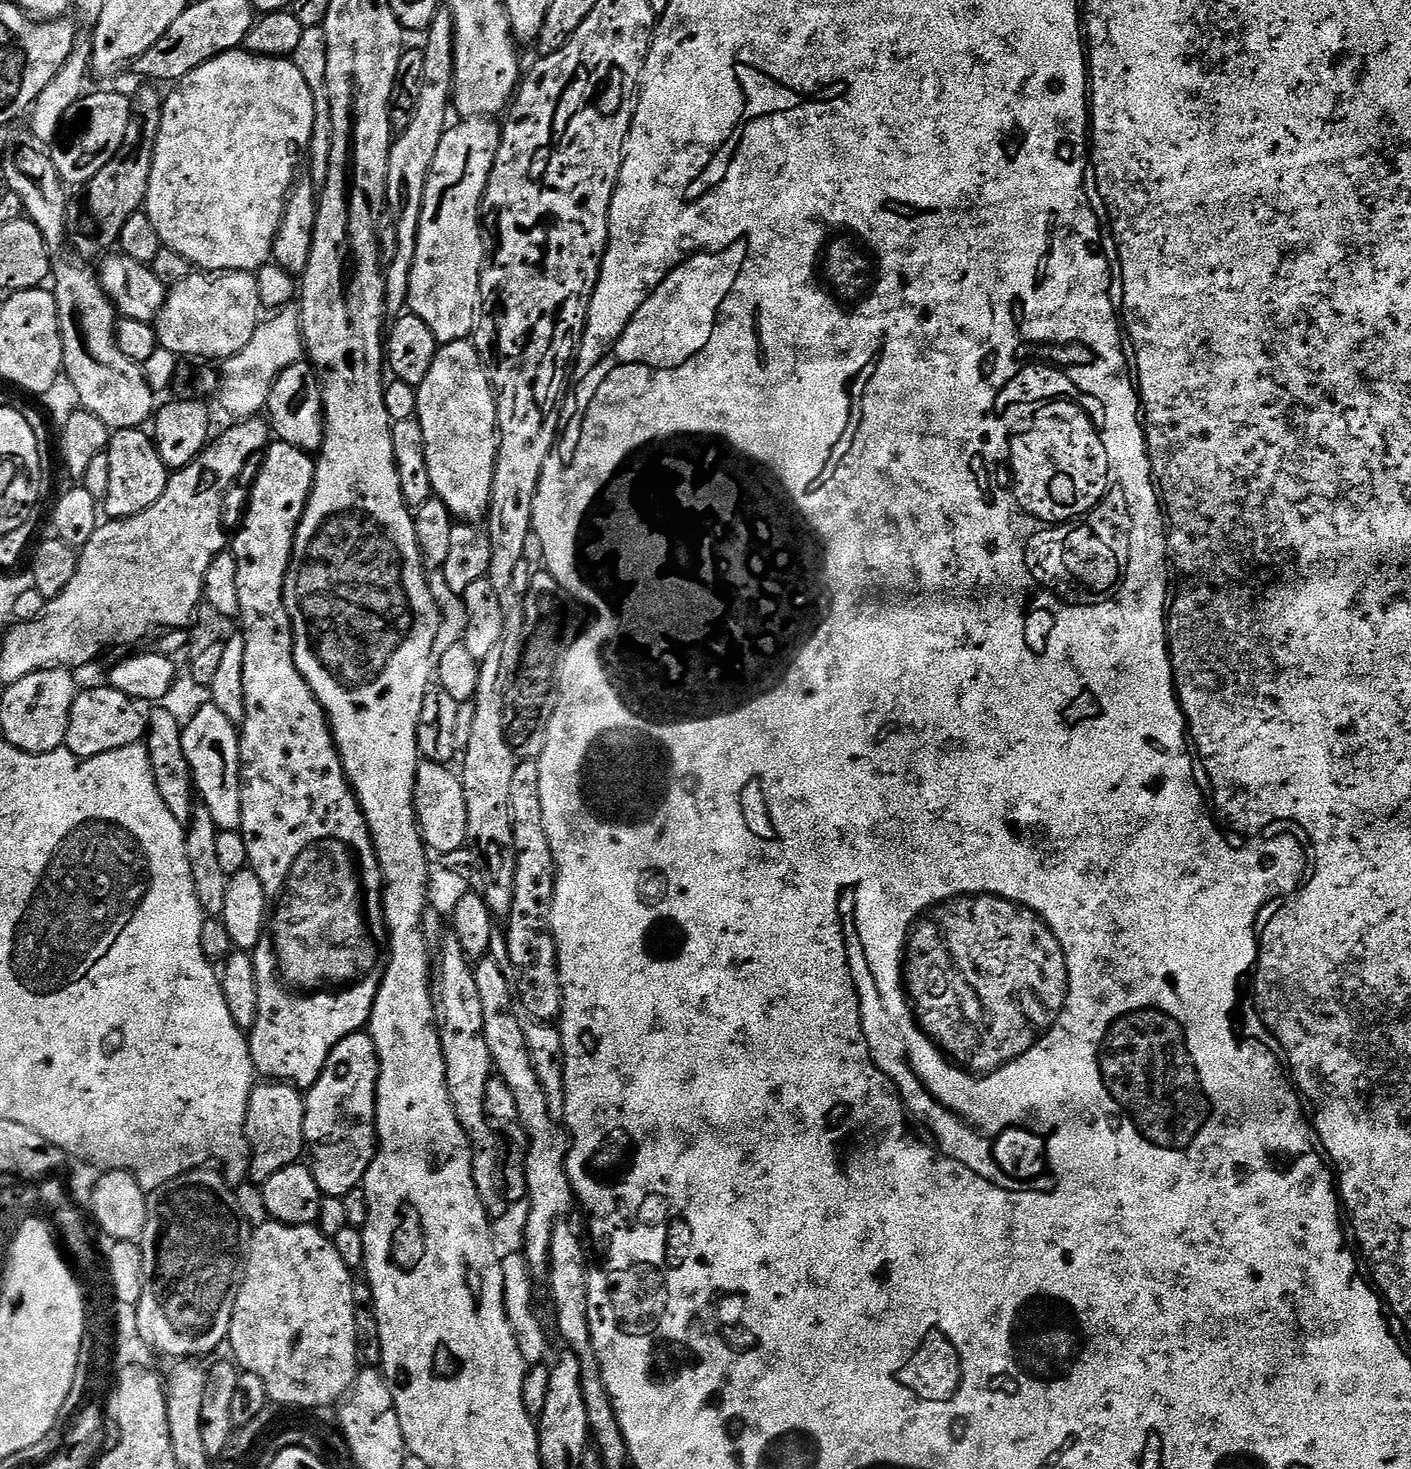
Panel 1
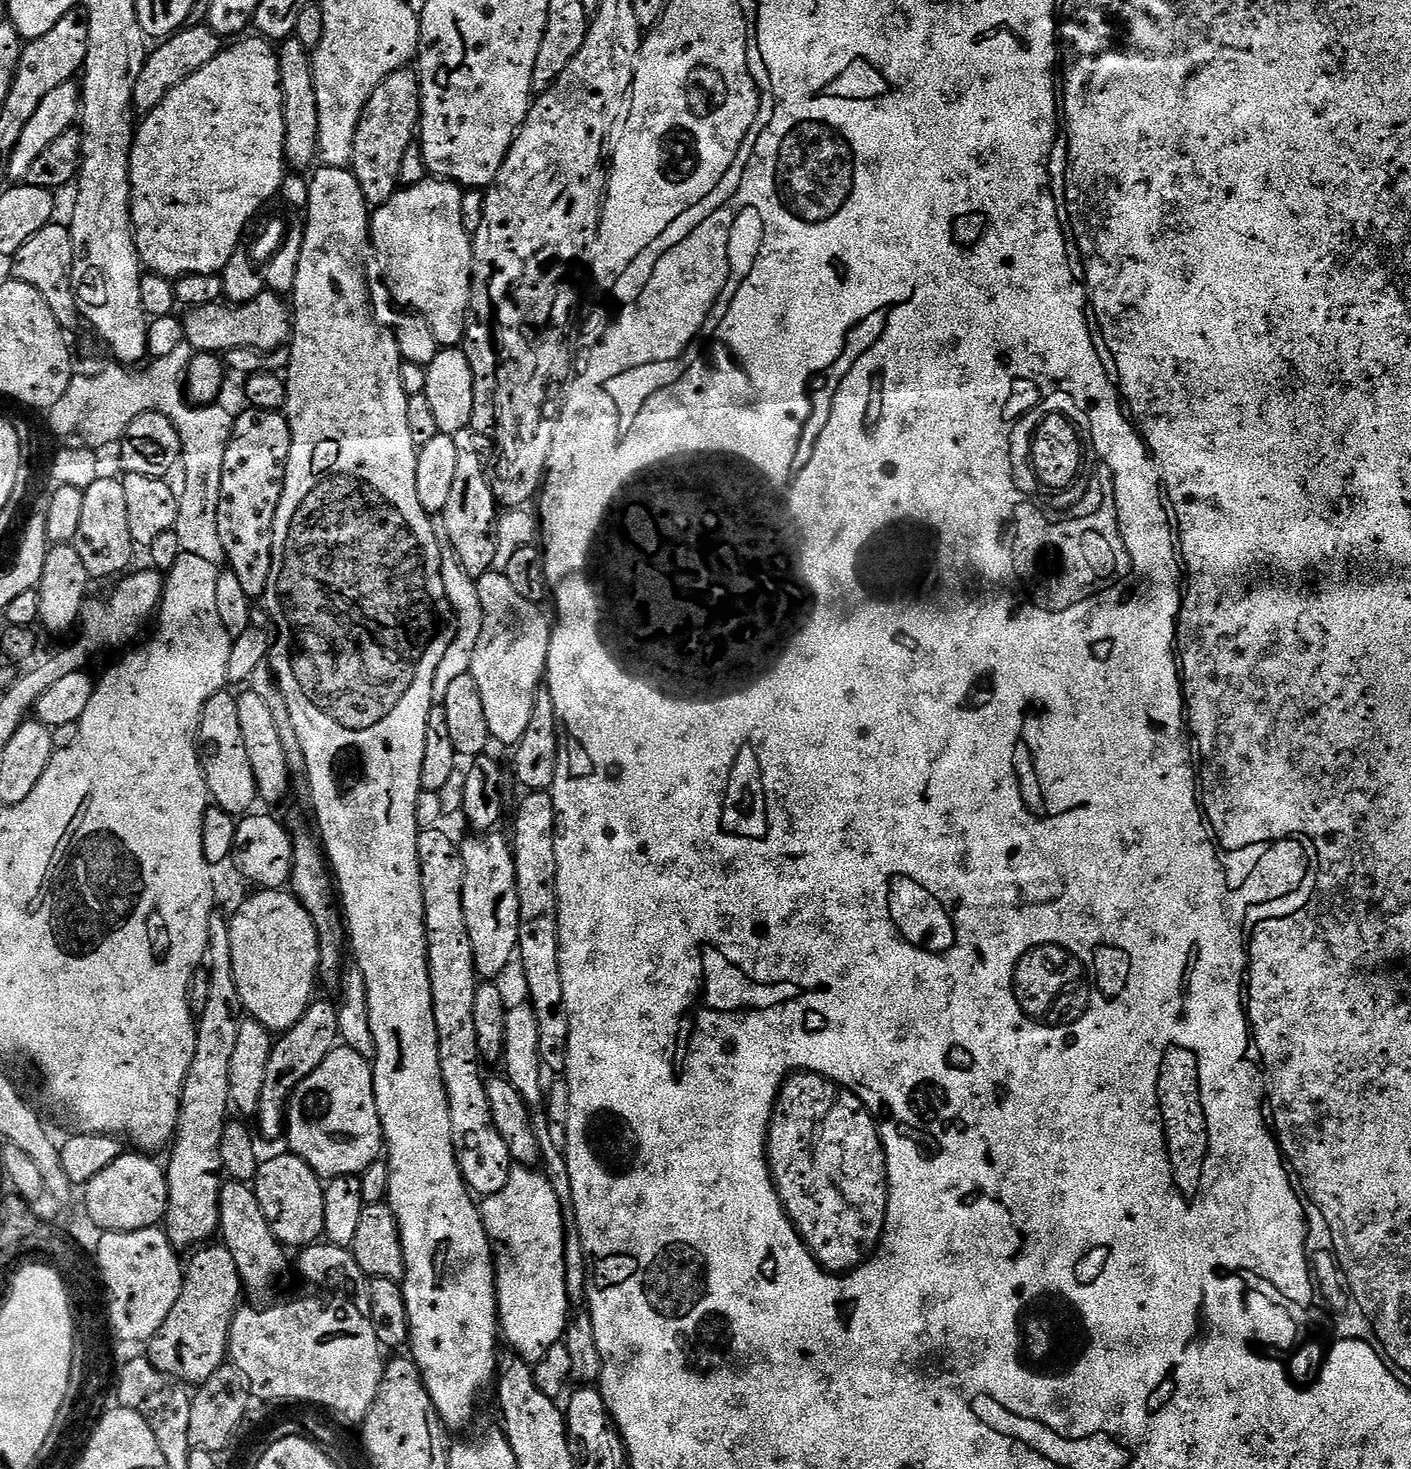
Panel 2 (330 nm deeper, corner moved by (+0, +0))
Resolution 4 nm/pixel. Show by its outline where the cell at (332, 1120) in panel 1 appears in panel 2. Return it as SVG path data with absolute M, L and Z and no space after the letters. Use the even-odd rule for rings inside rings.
M337 1046L324 1062L296 1088L288 1101L286 1141L291 1155L300 1156L321 1178L359 1177L385 1151L384 1127L378 1114L374 1094L372 1064L362 1054L345 1046Z

